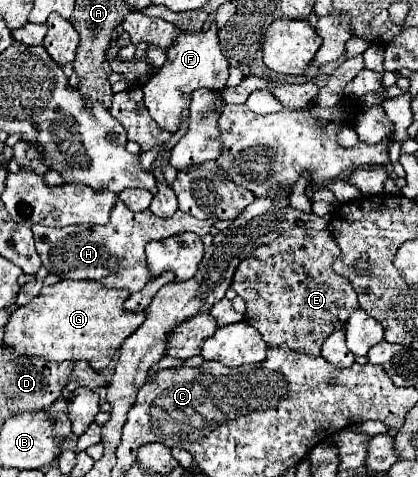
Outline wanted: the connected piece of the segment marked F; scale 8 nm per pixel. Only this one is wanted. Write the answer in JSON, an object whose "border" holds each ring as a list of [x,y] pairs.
{"border":[[[210,26],[206,32],[190,32],[178,36],[172,48],[168,48],[166,64],[142,86],[144,92],[144,106],[150,112],[152,120],[168,132],[178,132],[180,122],[188,116],[190,94],[196,88],[212,88],[222,90],[228,80],[228,60],[222,54],[218,42],[218,30]]]}

